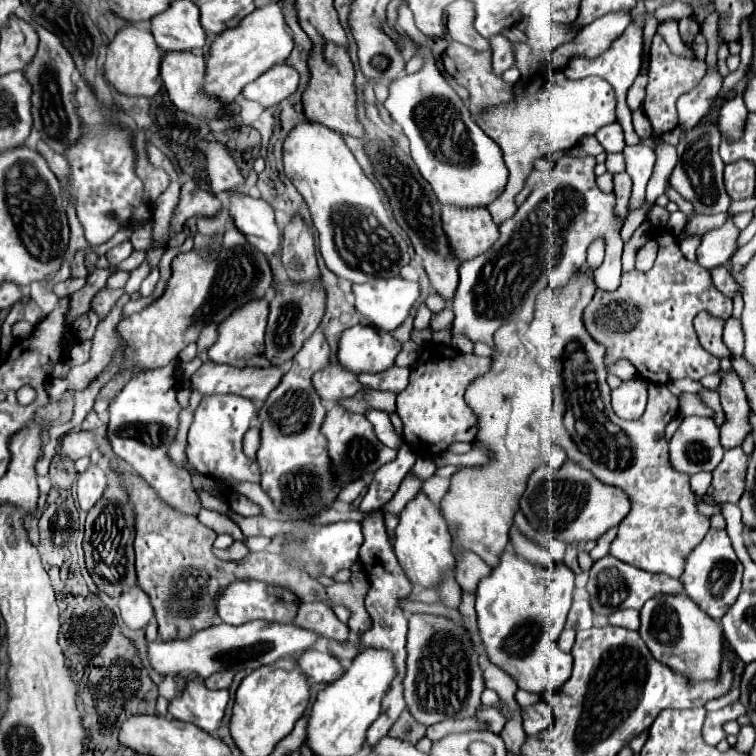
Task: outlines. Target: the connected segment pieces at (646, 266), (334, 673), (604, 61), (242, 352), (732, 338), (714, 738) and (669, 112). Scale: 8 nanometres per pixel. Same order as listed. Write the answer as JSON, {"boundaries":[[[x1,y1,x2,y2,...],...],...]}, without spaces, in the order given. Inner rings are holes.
{"boundaries":[[[654,240,646,242,642,248,638,248,636,252,635,269,640,272,646,272,650,270,654,264,654,258,656,258,656,250,658,250,658,244]],[[306,650,298,658,300,668,304,674,310,678,310,682,336,682,338,678,344,676,344,668,338,658,334,658,328,652,318,652,318,650]],[[630,24,624,34,620,38,616,38,616,42,612,42,612,46,596,56,596,58,584,58,584,56,576,56,570,58,570,62,564,68,564,74,568,78,582,78,582,76,600,76,604,78,616,92,616,122,622,126,624,134,626,134,626,144,638,144,640,138,636,136,634,128,632,128,632,112,626,106,626,92,632,86,632,82,636,80,636,76,640,74,640,64,642,64,642,30,634,24]],[[254,300,244,304,232,316,228,316,218,326,218,338,210,346,208,356,212,362,218,364,232,364,232,366,254,366,254,368,270,368,272,364,264,356,264,332,266,332,266,318,268,318,268,302]],[[728,318,726,326,724,326,724,344,730,350,732,356,740,356,744,350,744,342,742,342,742,330,740,330,740,320,736,318]],[[734,702,732,706,726,706,726,708,718,710,718,712,708,712,706,714,706,722,702,726,702,738,708,744,716,746,722,739,727,737,722,724,728,722,728,720,736,720,742,714,744,714,744,708,742,708,740,702]],[[661,37,652,40,650,48,650,68,648,68,648,86,646,86,646,98,642,102,642,110,648,116,652,130,658,134,664,134,668,130,674,130,678,126,676,116,676,100,678,96,690,92,700,78,706,74,706,62,700,62,698,58,686,58,672,54,666,42]]]}

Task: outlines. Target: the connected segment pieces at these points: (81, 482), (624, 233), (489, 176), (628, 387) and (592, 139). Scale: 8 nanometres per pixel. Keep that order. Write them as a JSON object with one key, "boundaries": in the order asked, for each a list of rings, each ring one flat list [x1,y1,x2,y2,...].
{"boundaries":[[[90,464,90,468,78,476,76,494,80,508,88,512,100,500,100,494,104,494,104,490,106,490,106,472,100,466]],[[645,201,644,206,642,206,640,210,629,213,628,218,626,219,626,222,624,223,620,232,624,243,630,239,634,230,636,230,637,227,639,227,645,221,648,208,649,204]],[[428,60,420,72,394,80,390,86,390,96,384,102,384,108,402,126,404,134,410,140,410,152,420,174,430,182,430,186,434,188,442,204,454,204,454,206,464,206,464,208,488,206,492,200,496,200,504,192,504,186,508,182,508,168,502,160,502,150,472,120,468,106,452,90,446,78,440,74,434,60]],[[626,380,620,388,612,390,612,410,622,420,636,420,646,408,646,384]],[[584,136,584,138,580,140,578,148,580,148,582,152,586,152,586,154,592,154,592,156,596,156,596,154,604,152,604,148,602,148,602,146,600,146,600,142,596,140,596,136]]]}

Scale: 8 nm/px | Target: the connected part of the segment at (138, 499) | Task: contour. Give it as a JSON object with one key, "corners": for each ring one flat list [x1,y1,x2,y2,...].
{"corners":[[76,430,62,438,62,452,70,458,90,456,92,450,98,450,108,460,108,470,124,482,124,490,128,490,134,514,136,514,136,572,138,572,138,586,150,596,154,606,154,614,158,620,158,632,162,640,176,640,190,636,202,628,212,626,212,618,216,616,216,598,224,590,224,586,236,580,264,580,276,586,284,586,292,590,302,602,314,602,320,596,328,596,334,602,346,604,352,610,350,618,350,634,358,638,364,630,370,630,370,618,364,608,364,596,368,592,368,580,364,572,354,572,350,582,336,582,328,588,318,584,306,572,290,568,284,564,284,556,280,552,260,552,248,554,242,562,222,562,212,554,212,544,216,532,204,524,200,524,194,516,176,514,176,522,170,522,170,510,166,504,158,502,156,492,136,474,126,472,120,468,120,460,110,450,110,444,104,436,96,432]]}

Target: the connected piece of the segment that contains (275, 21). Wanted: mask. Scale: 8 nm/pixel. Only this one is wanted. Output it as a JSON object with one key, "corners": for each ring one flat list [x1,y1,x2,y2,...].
{"corners":[[266,4,256,8,248,16,244,16,238,26,224,30,218,34,210,46,208,78,206,78,206,92,212,92,222,102,234,102,242,88,256,78,260,78,266,70,276,64,282,64,294,48,294,40,290,34,288,24,284,22,282,10,278,4]]}

